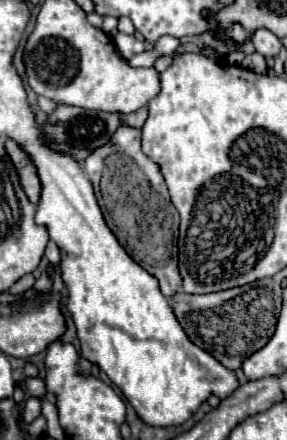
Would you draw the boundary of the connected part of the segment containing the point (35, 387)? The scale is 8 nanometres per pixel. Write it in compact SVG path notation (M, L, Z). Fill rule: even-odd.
M41 377L27 379L27 389L29 389L29 395L39 397L45 403L45 379L41 379Z

